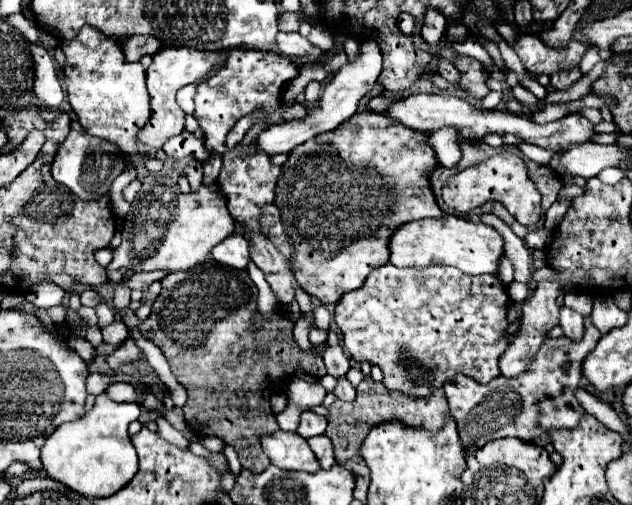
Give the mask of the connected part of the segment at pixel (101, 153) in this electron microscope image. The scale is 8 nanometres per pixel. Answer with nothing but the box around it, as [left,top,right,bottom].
[51,130,129,200]

